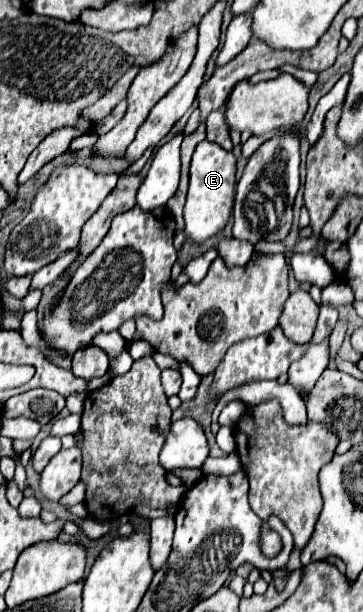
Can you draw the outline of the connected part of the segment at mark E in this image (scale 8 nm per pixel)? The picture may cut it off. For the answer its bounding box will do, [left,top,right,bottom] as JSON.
[185,140,237,244]

